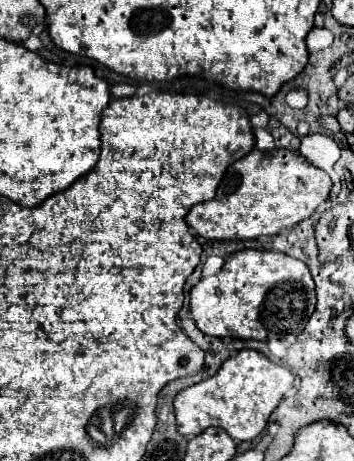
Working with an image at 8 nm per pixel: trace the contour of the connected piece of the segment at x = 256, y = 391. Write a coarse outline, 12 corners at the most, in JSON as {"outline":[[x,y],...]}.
{"outline":[[253,349],[177,393],[177,431],[265,429],[295,377]]}

